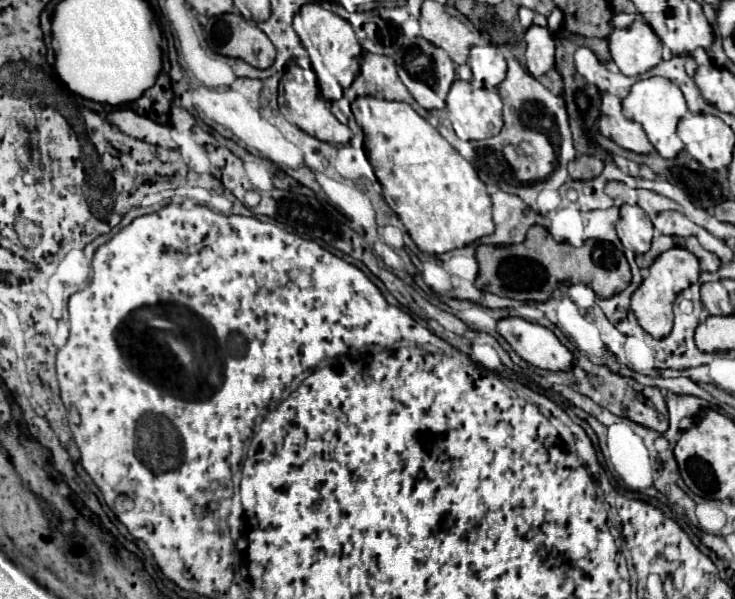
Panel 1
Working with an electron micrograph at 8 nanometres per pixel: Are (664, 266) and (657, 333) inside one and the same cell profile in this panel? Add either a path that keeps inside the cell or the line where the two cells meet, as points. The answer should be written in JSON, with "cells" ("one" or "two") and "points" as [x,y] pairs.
{"cells":"one","points":[[665,300]]}

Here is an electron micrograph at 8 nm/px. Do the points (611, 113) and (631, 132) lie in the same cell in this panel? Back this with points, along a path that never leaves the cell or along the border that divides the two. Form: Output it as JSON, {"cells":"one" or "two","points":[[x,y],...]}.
{"cells":"one","points":[[620,121]]}

